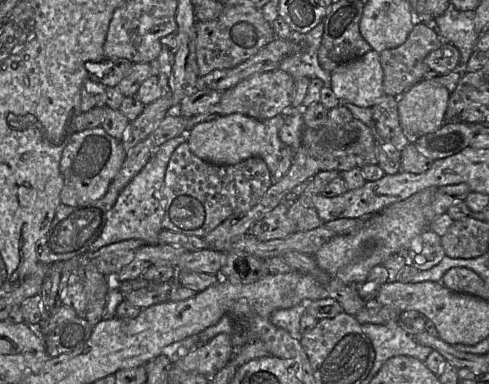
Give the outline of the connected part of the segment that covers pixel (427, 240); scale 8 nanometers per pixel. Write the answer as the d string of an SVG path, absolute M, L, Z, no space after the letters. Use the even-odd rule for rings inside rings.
M425 229L411 241L410 249L405 253L418 271L426 271L438 265L446 256L441 237Z

